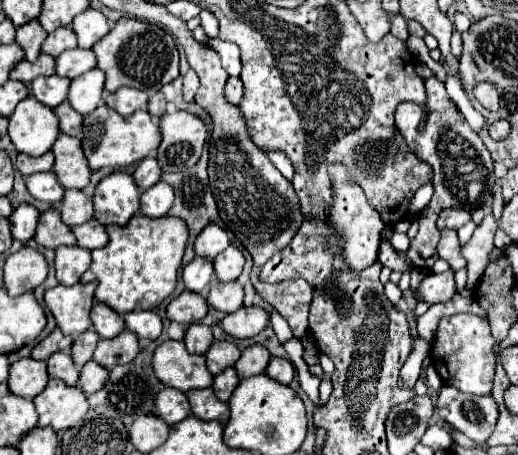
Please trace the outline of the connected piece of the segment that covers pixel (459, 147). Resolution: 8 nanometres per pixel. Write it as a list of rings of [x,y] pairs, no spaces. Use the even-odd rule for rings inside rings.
[[[425,79],[427,89],[427,115],[425,125],[419,129],[419,123],[397,123],[399,133],[407,139],[407,145],[419,155],[419,159],[427,161],[433,171],[433,185],[435,195],[431,203],[419,213],[419,233],[411,241],[411,251],[417,251],[421,259],[431,259],[437,255],[437,241],[439,241],[439,229],[435,225],[439,213],[445,207],[463,207],[467,211],[475,209],[471,205],[487,205],[491,201],[495,177],[493,177],[493,159],[483,145],[481,137],[469,129],[463,113],[457,109],[457,105],[451,101],[451,97],[445,91],[445,85],[437,79]]]

